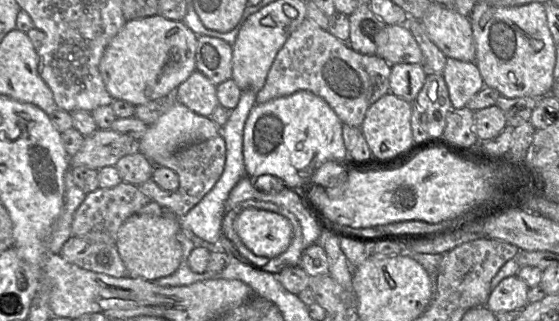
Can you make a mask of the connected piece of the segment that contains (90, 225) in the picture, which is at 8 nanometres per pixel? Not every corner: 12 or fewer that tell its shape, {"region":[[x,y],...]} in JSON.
{"region":[[122,181],[86,194],[73,237],[116,244],[129,217],[165,210]]}

